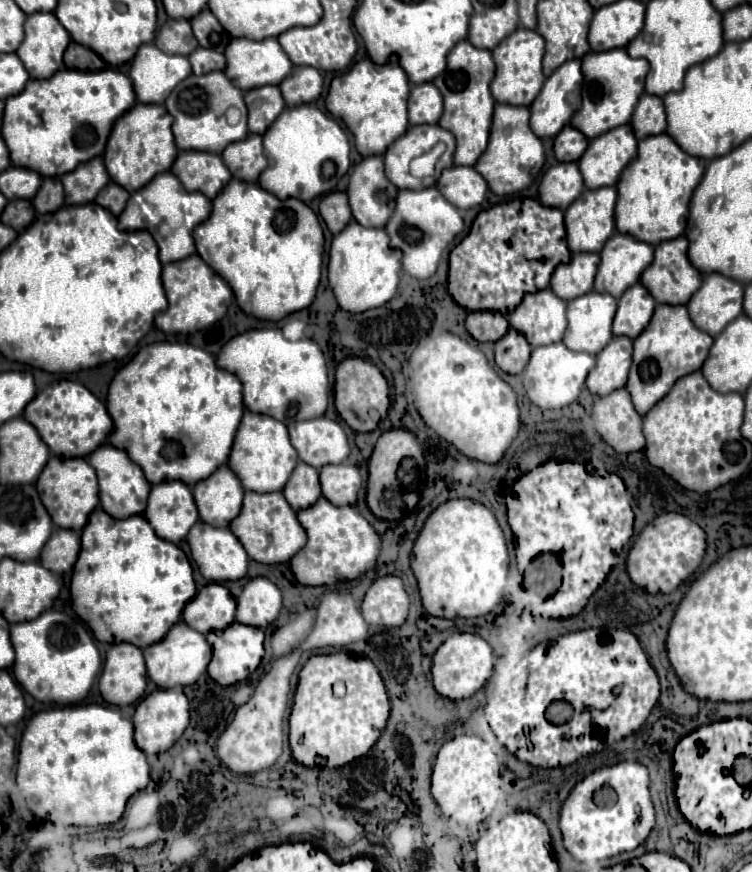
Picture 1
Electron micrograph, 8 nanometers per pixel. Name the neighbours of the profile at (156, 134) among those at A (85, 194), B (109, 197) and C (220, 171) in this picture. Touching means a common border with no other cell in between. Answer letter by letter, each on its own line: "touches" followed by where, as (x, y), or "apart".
A: touches (106, 168)
B: touches (121, 186)
C: touches (174, 160)

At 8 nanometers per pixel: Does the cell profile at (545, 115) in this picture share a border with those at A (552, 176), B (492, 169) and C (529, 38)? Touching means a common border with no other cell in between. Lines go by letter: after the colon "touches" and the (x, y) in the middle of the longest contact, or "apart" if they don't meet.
A: apart
B: touches (531, 128)
C: touches (538, 93)

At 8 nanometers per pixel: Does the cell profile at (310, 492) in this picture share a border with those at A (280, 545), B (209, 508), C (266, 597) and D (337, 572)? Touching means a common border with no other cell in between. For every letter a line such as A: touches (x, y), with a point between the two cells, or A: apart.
A: touches (288, 502)
B: apart
C: apart
D: touches (309, 506)

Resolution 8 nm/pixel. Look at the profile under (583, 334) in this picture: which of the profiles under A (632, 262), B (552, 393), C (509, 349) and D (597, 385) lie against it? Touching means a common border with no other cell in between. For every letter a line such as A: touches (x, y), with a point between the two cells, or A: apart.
A: touches (606, 293)
B: touches (577, 350)
C: apart
D: touches (605, 346)

